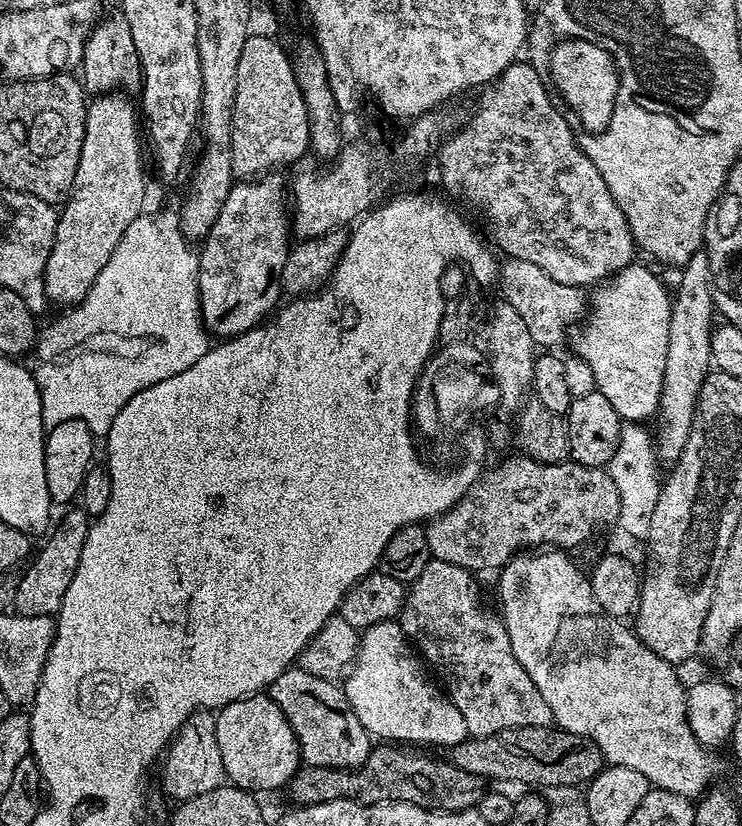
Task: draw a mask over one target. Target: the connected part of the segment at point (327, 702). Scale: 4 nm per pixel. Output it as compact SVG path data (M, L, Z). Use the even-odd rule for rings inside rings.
M293 666L274 678L266 694L276 703L278 710L286 714L286 722L290 722L290 730L294 730L294 738L300 747L300 759L305 765L355 769L366 762L374 747L373 737L368 735L362 722L358 722L339 683L306 674L306 670Z

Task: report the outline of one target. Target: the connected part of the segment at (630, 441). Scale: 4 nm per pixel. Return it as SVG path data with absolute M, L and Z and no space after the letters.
M628 422L621 427L618 446L606 465L610 482L614 482L618 490L618 528L628 536L643 541L650 530L650 514L654 514L654 506L658 506L662 480L654 451L653 437L644 430L640 422Z

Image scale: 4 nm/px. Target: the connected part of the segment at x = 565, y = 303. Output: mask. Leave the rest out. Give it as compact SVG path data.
M513 256L501 259L498 264L499 284L502 300L512 306L518 312L519 317L526 322L526 328L536 346L558 343L560 331L570 327L576 319L579 321L585 315L585 293L583 296L580 288L554 282L554 278L550 278L546 270L538 270L534 262L526 262L522 258Z

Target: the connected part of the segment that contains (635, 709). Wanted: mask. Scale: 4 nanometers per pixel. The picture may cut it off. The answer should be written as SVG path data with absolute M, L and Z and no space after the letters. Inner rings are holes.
M528 550L523 554L516 554L504 567L499 569L500 575L500 608L502 619L506 626L506 634L510 634L510 646L514 658L522 662L522 670L530 674L530 682L538 686L538 694L542 694L542 702L550 706L552 719L555 727L564 729L570 734L578 734L594 746L604 755L605 761L609 765L617 764L626 766L630 770L638 770L647 778L649 785L662 790L670 790L674 794L682 794L689 798L699 798L713 787L716 775L720 772L720 760L716 757L717 753L713 749L705 747L694 738L694 734L688 725L688 715L686 714L686 684L680 681L680 676L673 665L668 664L658 654L654 654L637 638L635 631L631 627L624 625L623 619L607 616L603 610L596 605L596 600L592 596L592 585L589 577L584 576L576 569L576 564L571 560L569 553L564 550Z

